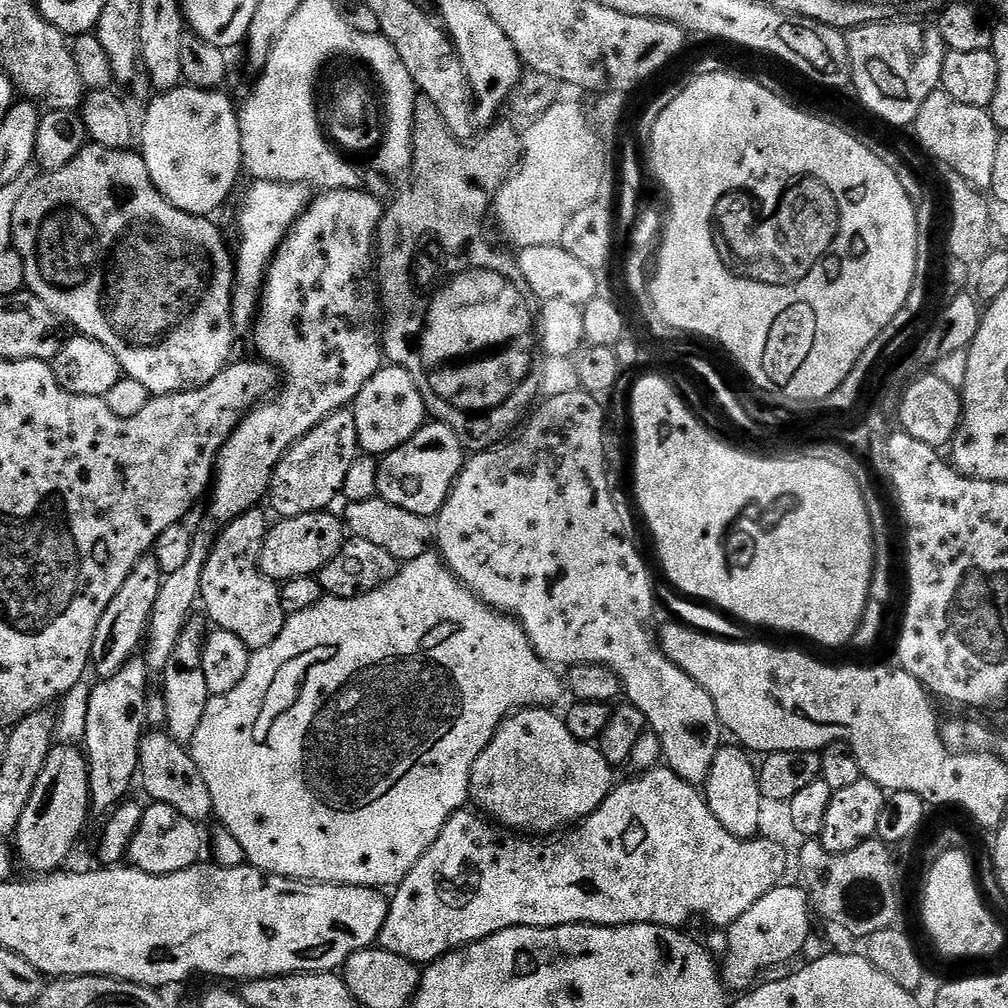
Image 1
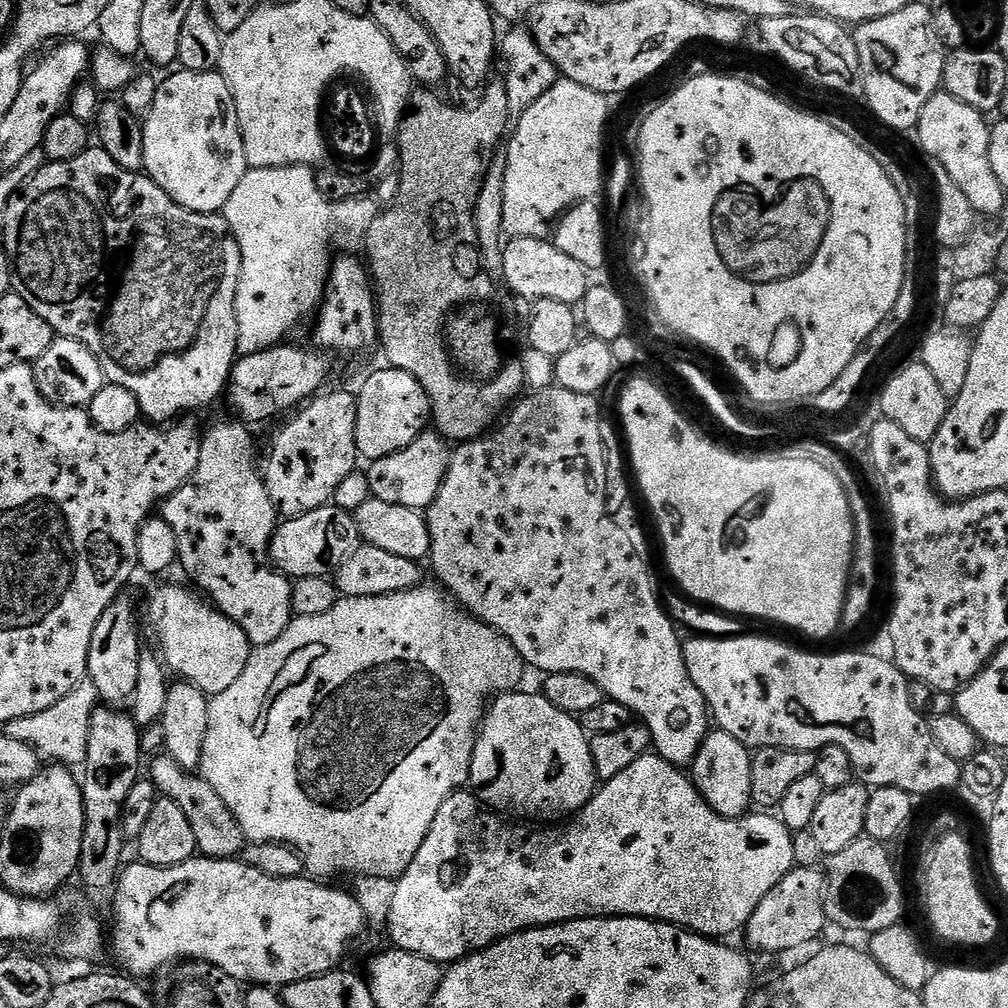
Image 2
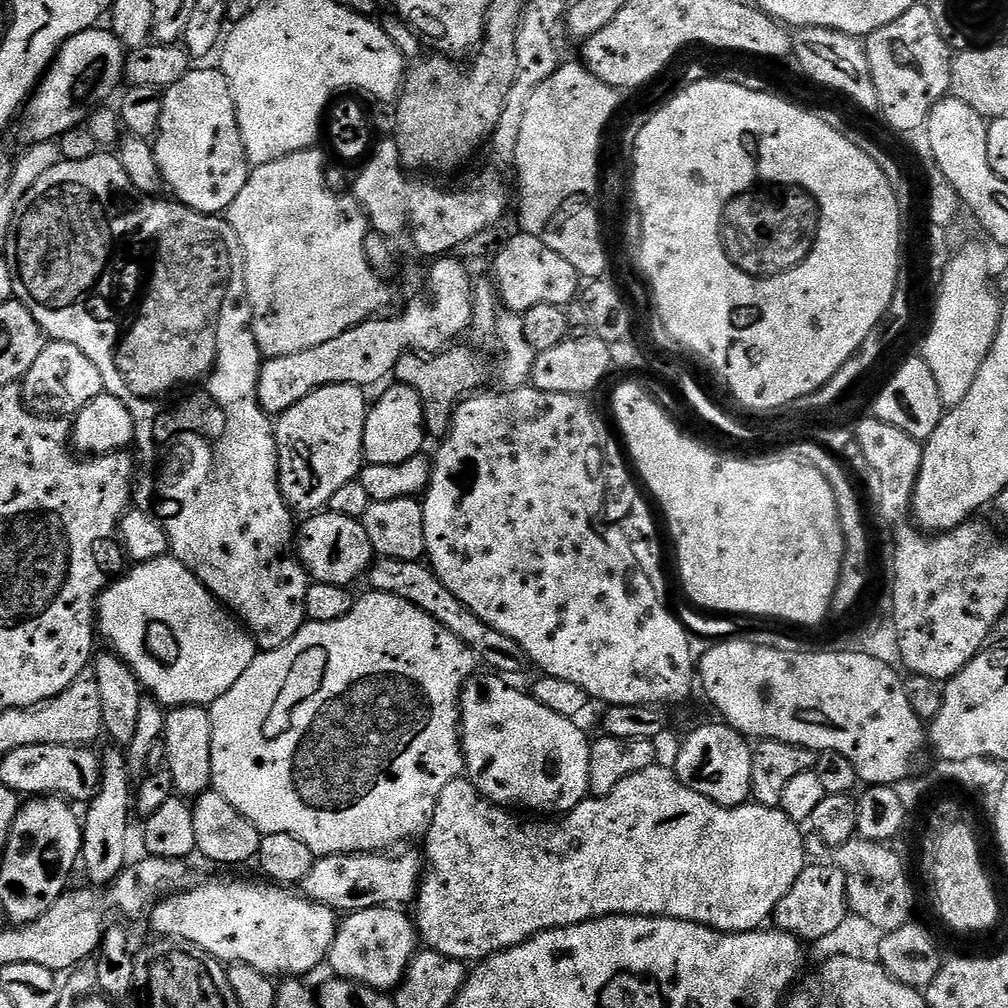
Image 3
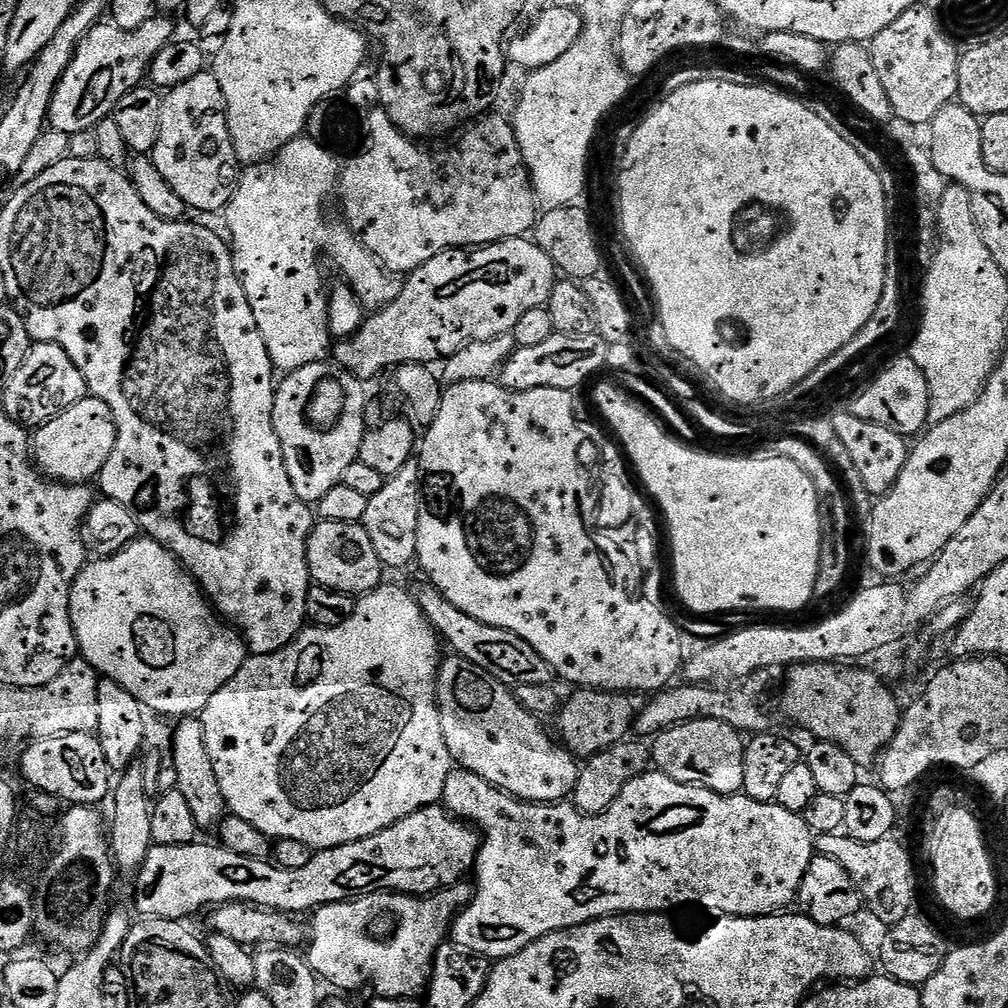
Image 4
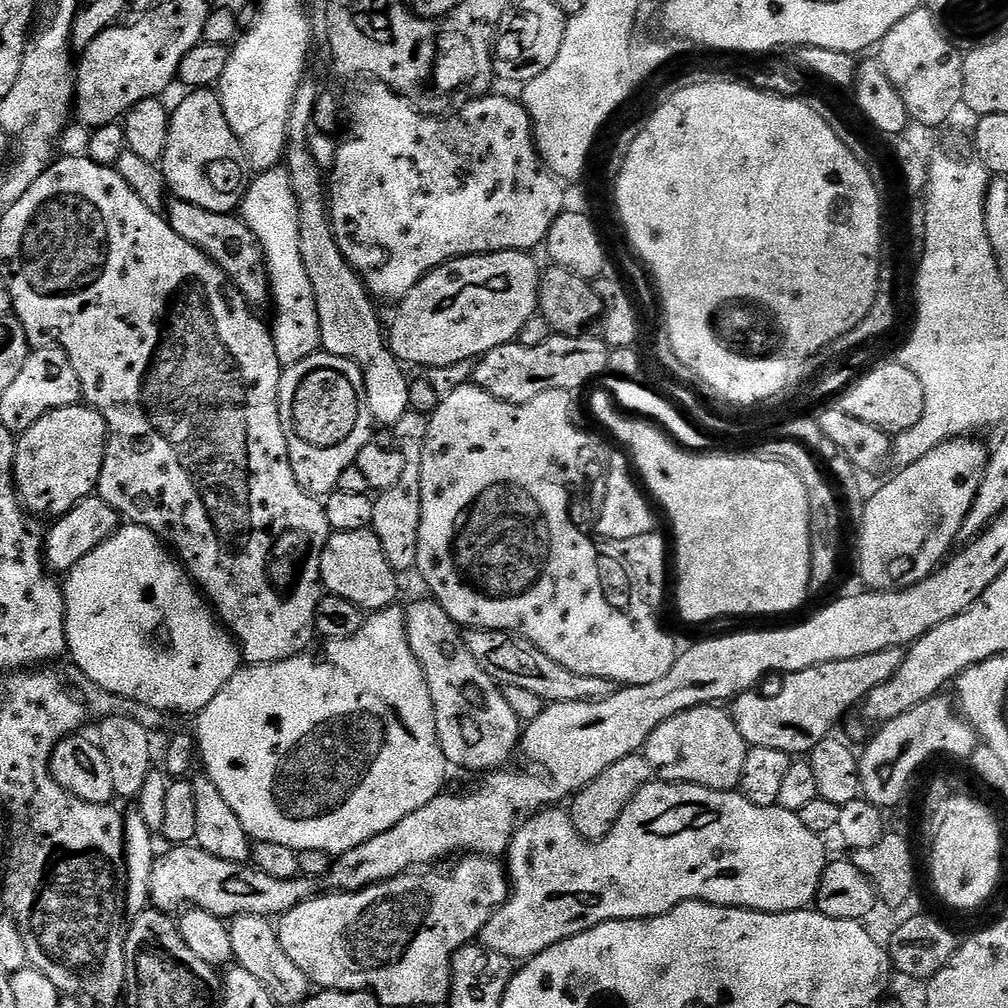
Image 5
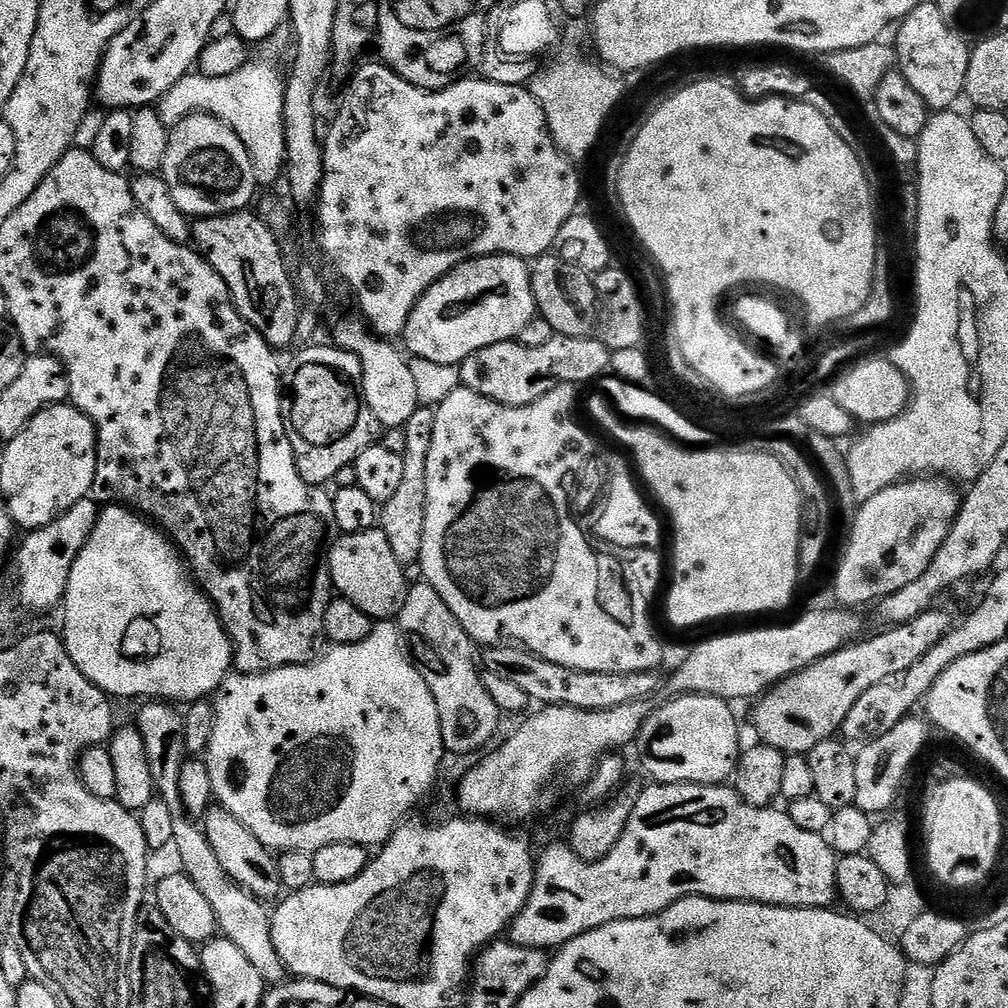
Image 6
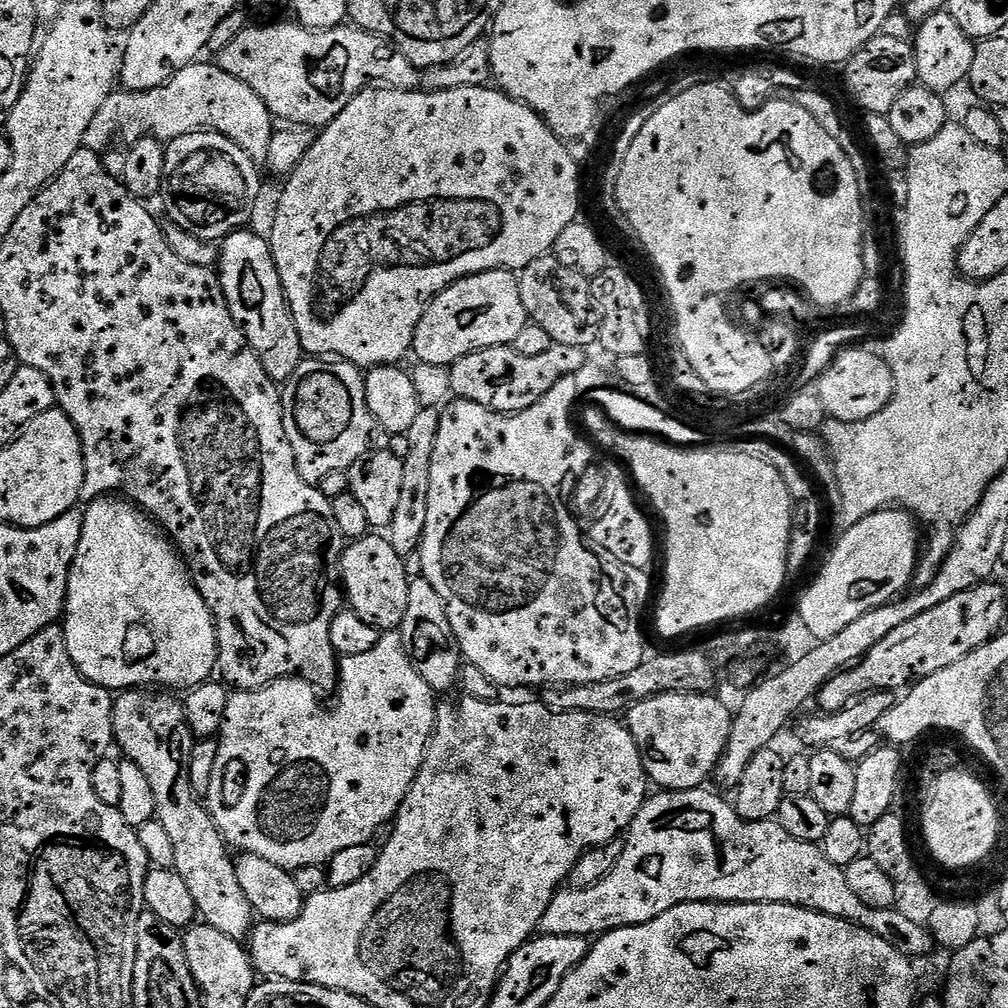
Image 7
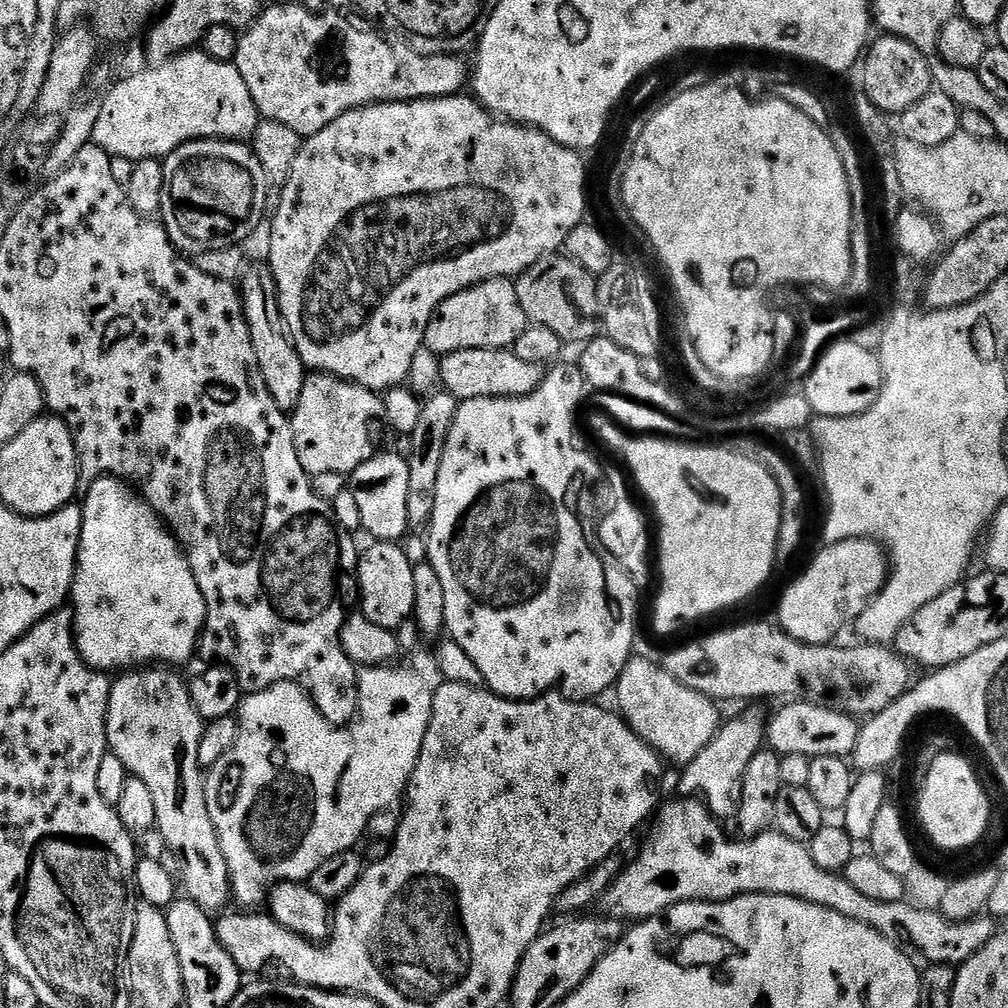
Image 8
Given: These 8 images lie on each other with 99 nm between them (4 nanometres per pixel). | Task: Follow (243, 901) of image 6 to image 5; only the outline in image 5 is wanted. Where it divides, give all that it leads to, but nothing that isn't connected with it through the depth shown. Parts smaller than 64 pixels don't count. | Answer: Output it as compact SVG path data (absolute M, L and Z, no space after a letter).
M233 916L228 930L232 943L232 954L235 963L246 970L246 974L254 974L262 986L270 994L277 1005L300 1005L310 995L310 981L306 974L282 950L282 942L277 925L267 916Z

